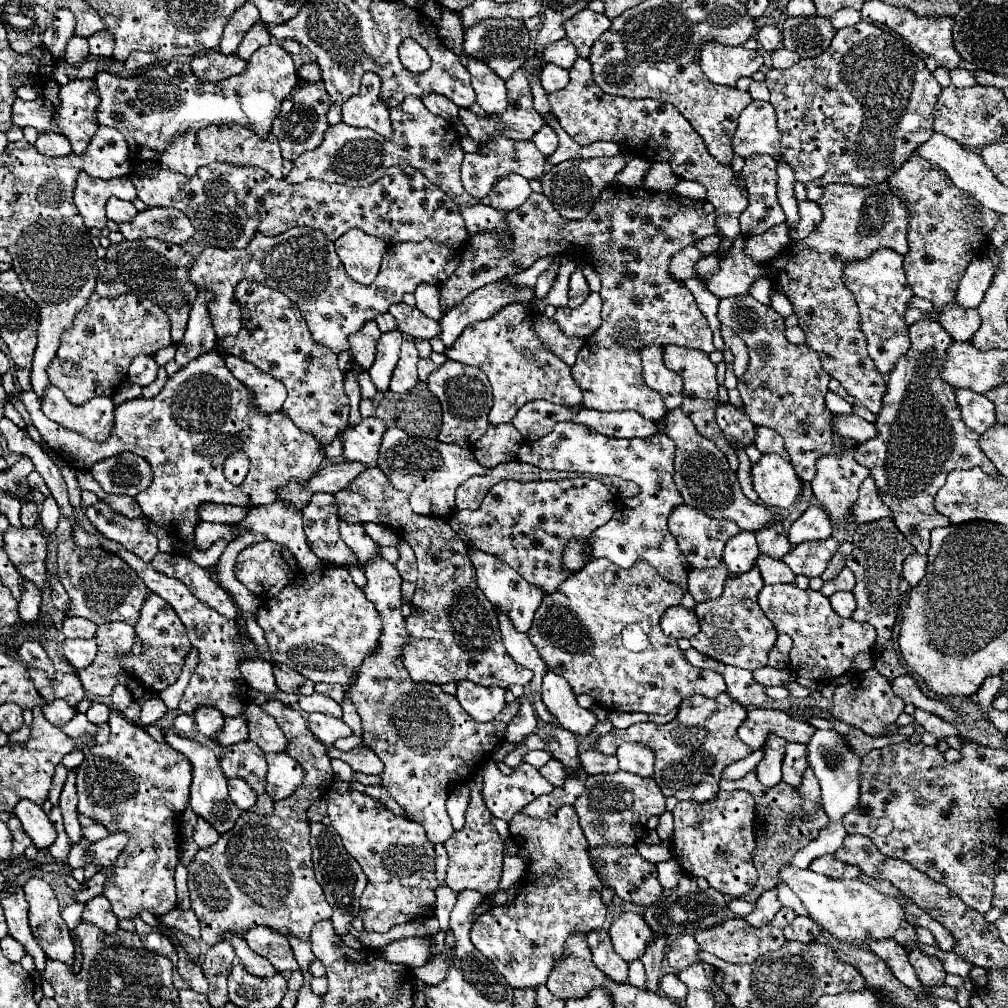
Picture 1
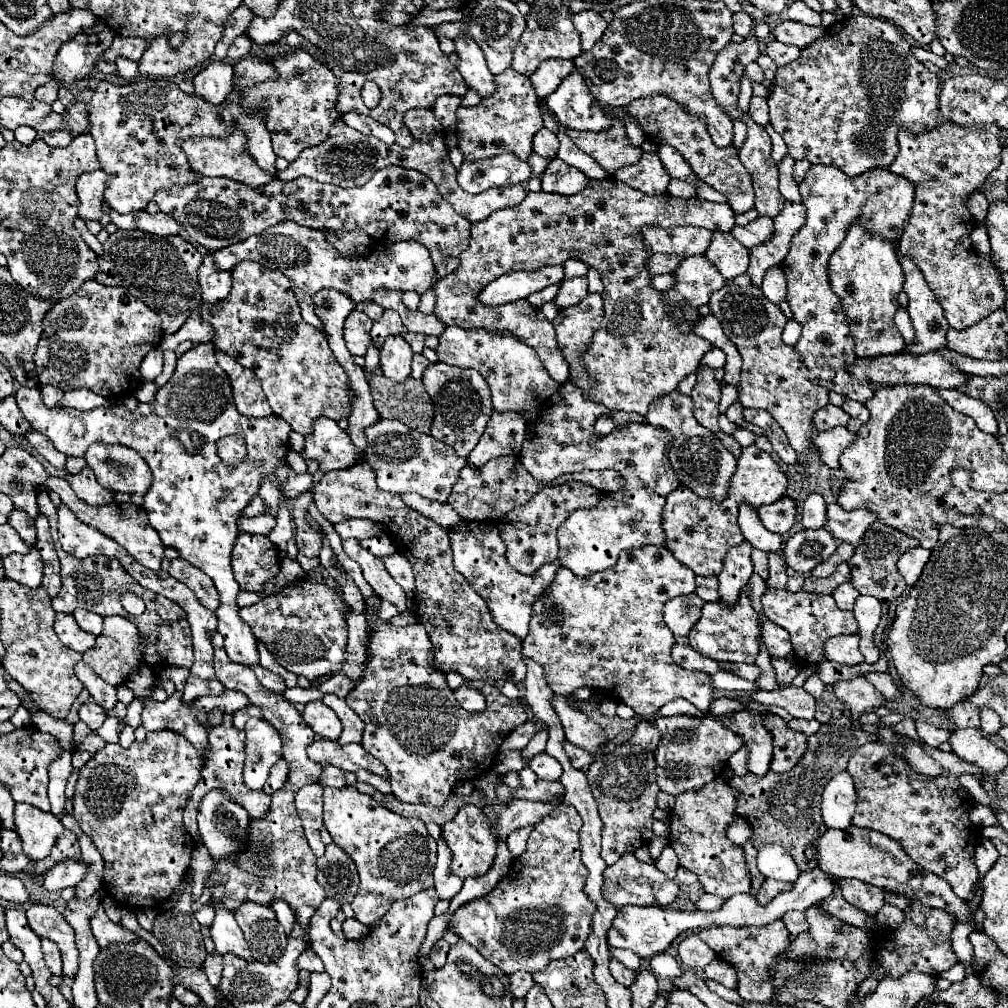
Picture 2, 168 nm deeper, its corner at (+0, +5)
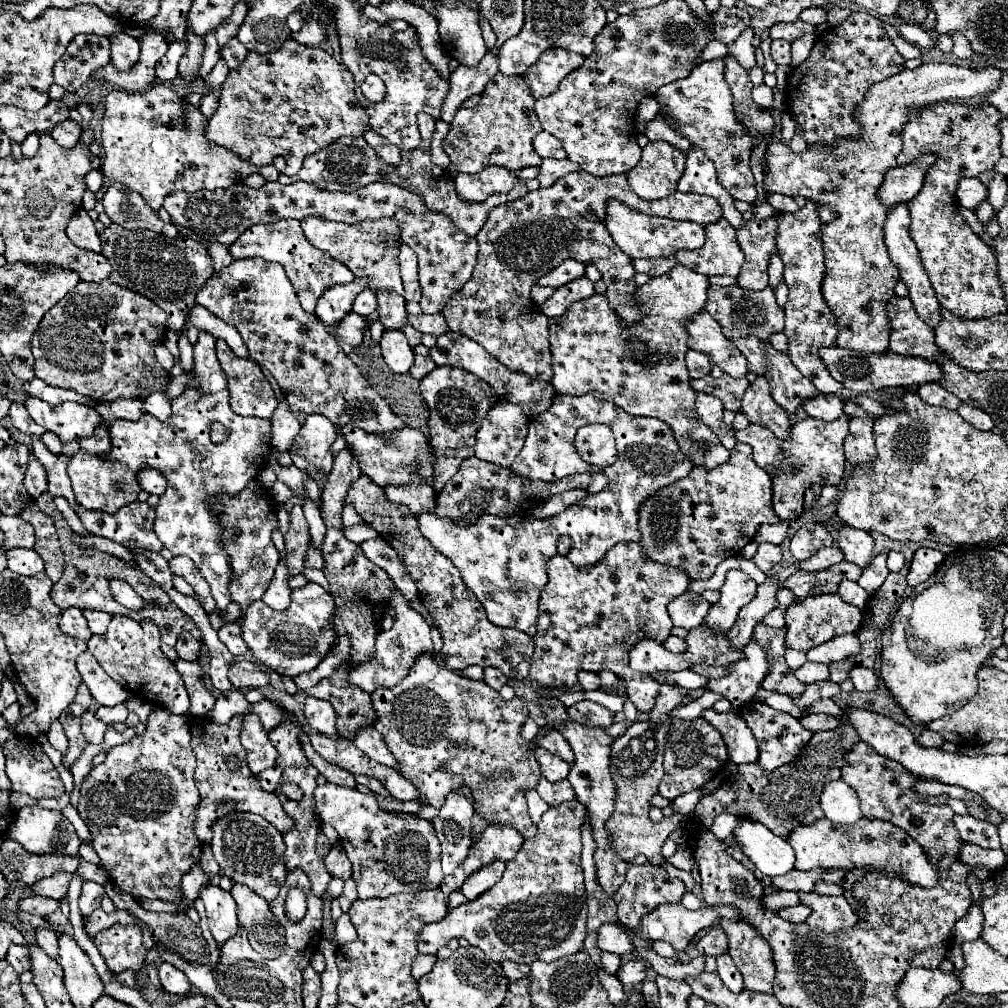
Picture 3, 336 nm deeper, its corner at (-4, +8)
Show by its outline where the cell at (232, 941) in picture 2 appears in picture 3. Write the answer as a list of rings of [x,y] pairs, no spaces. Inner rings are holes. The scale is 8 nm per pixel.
[[[203,886],[199,896],[205,902],[207,910],[207,920],[209,920],[209,930],[213,938],[219,944],[225,944],[233,934],[237,934],[239,924],[237,924],[237,910],[233,904],[233,896],[225,892],[219,886]]]

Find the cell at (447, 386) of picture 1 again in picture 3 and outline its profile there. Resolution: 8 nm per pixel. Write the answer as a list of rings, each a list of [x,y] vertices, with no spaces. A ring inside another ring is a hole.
[[[437,366],[433,372],[429,372],[421,380],[421,394],[429,404],[429,438],[437,454],[435,492],[439,494],[445,482],[459,470],[459,464],[465,458],[473,456],[473,444],[479,424],[499,398],[487,382],[479,380],[471,372],[453,366]]]

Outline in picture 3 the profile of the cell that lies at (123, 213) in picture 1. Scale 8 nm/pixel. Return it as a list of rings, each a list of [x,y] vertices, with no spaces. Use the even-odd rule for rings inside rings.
[[[155,84],[147,92],[113,90],[105,100],[101,172],[109,182],[121,182],[133,188],[155,212],[163,206],[163,198],[175,190],[197,192],[203,188],[229,188],[235,184],[235,174],[249,176],[257,172],[269,182],[279,178],[279,170],[273,164],[257,168],[241,160],[235,152],[205,140],[207,120],[201,116],[201,110],[187,104],[167,84]]]

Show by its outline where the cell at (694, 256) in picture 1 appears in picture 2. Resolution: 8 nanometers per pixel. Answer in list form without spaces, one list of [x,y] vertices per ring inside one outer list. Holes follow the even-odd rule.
[[[651,255],[645,265],[649,275],[661,275],[661,273],[671,273],[679,261],[681,259],[677,259],[677,255]]]

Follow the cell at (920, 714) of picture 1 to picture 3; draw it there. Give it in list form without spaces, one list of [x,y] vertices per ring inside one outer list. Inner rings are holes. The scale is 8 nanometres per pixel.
[[[923,730],[917,740],[919,740],[919,744],[923,744],[923,746],[935,746],[935,748],[939,748],[939,746],[945,742],[943,736],[937,734],[937,732],[933,732],[933,730]]]

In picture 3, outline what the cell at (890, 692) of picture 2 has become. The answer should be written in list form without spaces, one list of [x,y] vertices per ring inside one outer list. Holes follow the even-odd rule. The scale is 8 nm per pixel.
[[[863,666],[853,668],[849,672],[849,676],[851,676],[851,682],[855,684],[855,688],[861,690],[861,692],[871,692],[879,684],[879,678],[877,678],[875,670],[869,670],[869,668],[863,668]]]

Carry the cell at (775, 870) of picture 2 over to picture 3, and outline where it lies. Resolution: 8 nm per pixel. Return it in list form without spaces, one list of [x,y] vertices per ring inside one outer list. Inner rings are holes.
[[[743,820],[735,828],[733,836],[739,842],[741,850],[765,876],[785,876],[795,868],[795,856],[793,848],[789,848],[789,842],[775,836],[763,824]]]

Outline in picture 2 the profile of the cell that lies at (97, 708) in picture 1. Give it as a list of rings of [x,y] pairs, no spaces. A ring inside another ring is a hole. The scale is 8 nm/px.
[[[87,701],[87,703],[83,703],[83,705],[79,707],[79,719],[81,719],[91,731],[97,731],[97,729],[103,725],[103,721],[107,719],[107,715],[105,715],[105,709],[103,709],[103,707],[97,707],[97,703]]]

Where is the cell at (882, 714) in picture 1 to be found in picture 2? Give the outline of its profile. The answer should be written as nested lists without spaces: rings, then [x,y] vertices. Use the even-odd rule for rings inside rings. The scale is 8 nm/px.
[[[859,675],[851,681],[839,681],[833,685],[833,691],[837,699],[841,699],[849,711],[853,713],[853,721],[859,719],[863,713],[869,713],[875,707],[881,707],[885,703],[885,697],[879,691],[873,691],[873,685]]]

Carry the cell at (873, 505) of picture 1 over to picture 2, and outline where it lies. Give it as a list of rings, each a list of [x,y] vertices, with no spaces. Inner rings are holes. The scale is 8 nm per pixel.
[[[837,503],[827,507],[827,529],[831,535],[839,541],[845,541],[853,545],[855,549],[861,545],[861,537],[867,531],[867,527],[877,519],[877,515],[871,515],[871,511],[857,509],[857,511],[841,511]]]

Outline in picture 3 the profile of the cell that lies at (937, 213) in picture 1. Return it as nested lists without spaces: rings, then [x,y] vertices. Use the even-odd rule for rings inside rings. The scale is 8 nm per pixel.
[[[949,102],[927,106],[919,114],[909,114],[909,122],[903,128],[903,150],[897,154],[897,164],[911,164],[923,154],[933,154],[937,158],[925,176],[921,192],[907,202],[911,212],[909,234],[919,248],[939,304],[959,318],[995,316],[995,292],[999,284],[997,262],[993,250],[959,214],[955,192],[961,178],[979,176],[1001,158],[997,128],[1001,118],[1003,116],[993,106],[975,108]]]

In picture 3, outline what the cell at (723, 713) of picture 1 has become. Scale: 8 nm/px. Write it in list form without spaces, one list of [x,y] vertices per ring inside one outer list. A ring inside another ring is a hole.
[[[673,718],[671,730],[667,732],[667,744],[665,744],[665,762],[663,762],[665,776],[661,778],[657,792],[669,800],[675,800],[677,796],[691,792],[701,784],[705,784],[707,780],[715,778],[717,772],[721,772],[721,768],[727,764],[727,760],[729,760],[729,754],[721,734],[707,720]]]

